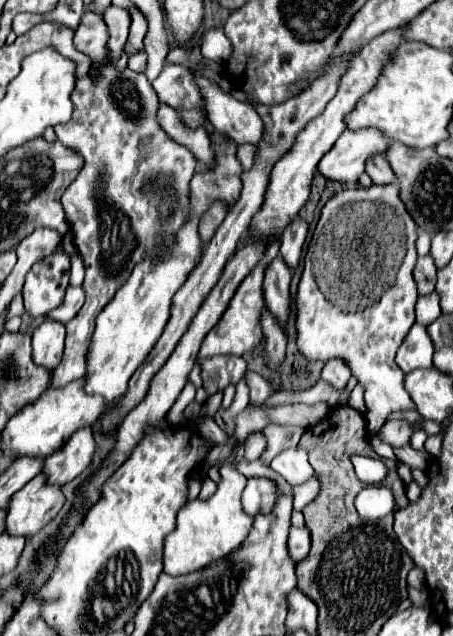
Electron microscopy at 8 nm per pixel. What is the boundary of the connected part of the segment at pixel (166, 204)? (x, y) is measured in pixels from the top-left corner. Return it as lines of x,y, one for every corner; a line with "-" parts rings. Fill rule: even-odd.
115,64
103,68
101,78
83,76
77,80
71,94
73,116
65,124
57,124
55,134
65,146
77,150
85,158
85,166
75,178
75,182
65,190
61,204
67,214
67,222
75,236
75,246
85,260
85,306
81,312
65,326
67,340
61,364
53,370
53,388
65,386
81,376
85,376
85,348
89,348
89,336
93,334
93,324
97,312
105,308
111,300
111,292
117,292
123,284
123,278
129,278
135,262
141,262
145,256
165,250
173,240
173,234
185,222
189,208
189,180
197,170
195,156
175,140
171,140
157,124
157,94
147,82
145,74
133,70
119,72
-
129,102
137,102
135,110
129,108

